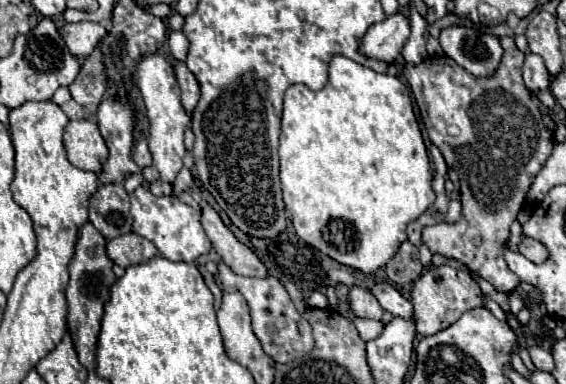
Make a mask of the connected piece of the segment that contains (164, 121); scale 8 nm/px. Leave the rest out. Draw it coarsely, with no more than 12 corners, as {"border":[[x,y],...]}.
{"border":[[147,52],[135,82],[149,116],[149,152],[163,182],[183,168],[181,106],[171,62]]}

